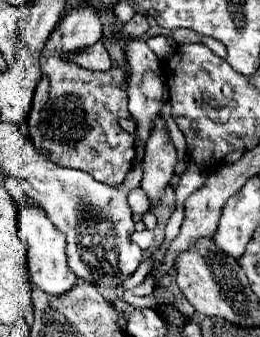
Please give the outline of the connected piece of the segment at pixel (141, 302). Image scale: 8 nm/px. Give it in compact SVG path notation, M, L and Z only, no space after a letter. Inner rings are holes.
M155 290L149 296L145 297L138 297L134 295L132 291L126 291L122 293L122 300L139 310L145 308L153 309L157 302L157 296L155 296Z

